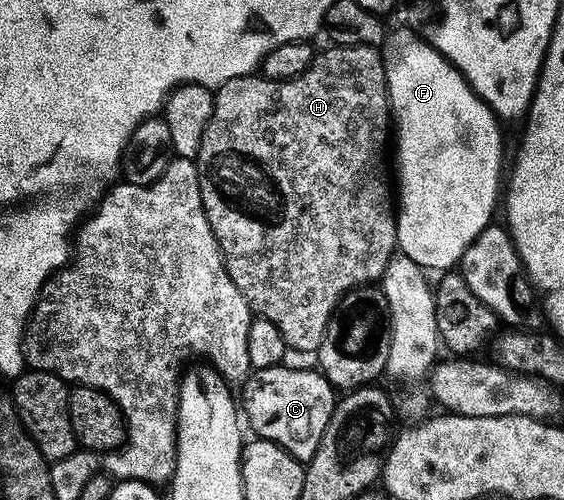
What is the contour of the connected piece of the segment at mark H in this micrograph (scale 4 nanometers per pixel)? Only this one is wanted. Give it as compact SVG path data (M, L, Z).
M329 45L326 51L318 50L314 54L311 65L299 77L288 79L287 81L271 81L266 79L260 73L252 75L240 75L231 81L227 81L222 87L216 88L213 97L213 112L211 113L211 121L207 121L207 129L203 133L203 145L199 145L199 153L195 160L197 164L197 172L201 180L199 181L199 189L203 197L203 209L207 213L207 221L211 225L211 229L217 238L217 244L221 246L221 255L225 258L225 268L231 277L231 281L235 281L235 289L239 289L239 293L243 293L243 297L249 303L249 309L254 316L271 321L271 325L275 325L275 329L279 329L279 333L283 333L283 341L286 348L297 351L316 352L320 347L325 330L329 324L329 320L333 317L333 312L337 310L341 298L347 292L352 291L354 287L364 287L372 284L374 281L380 280L385 274L389 259L398 250L397 246L397 211L395 210L395 195L389 192L389 183L391 187L391 179L385 176L385 142L391 139L391 108L389 105L389 86L387 85L387 73L385 72L385 60L382 52L375 47L367 45L347 45L346 47L338 47Z

